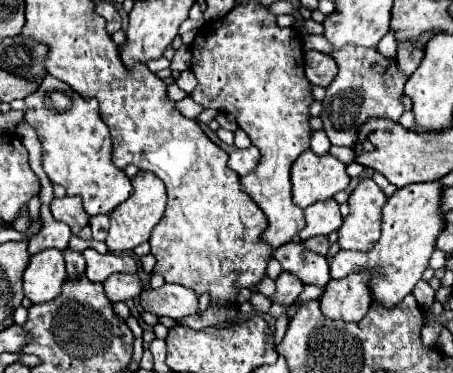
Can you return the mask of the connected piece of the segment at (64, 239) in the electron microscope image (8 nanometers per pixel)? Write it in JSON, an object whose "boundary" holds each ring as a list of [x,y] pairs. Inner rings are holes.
{"boundary":[[[41,205],[39,215],[43,221],[43,229],[37,235],[29,237],[29,253],[35,255],[35,253],[41,253],[49,247],[57,247],[63,251],[69,243],[71,229],[65,223],[59,223],[53,219],[53,215],[49,213],[49,205]]]}

